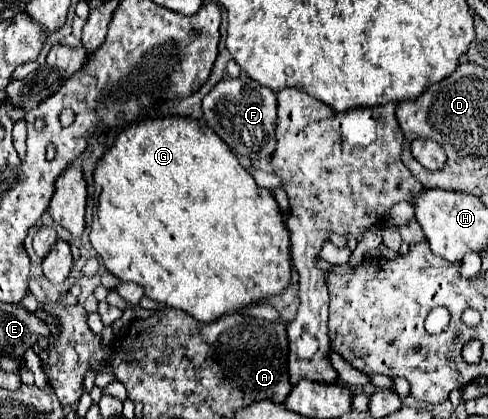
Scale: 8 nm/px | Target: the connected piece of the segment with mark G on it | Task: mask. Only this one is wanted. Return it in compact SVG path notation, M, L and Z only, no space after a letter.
M158 117L126 127L94 171L98 211L90 241L104 267L122 281L134 281L156 303L182 309L200 323L212 323L244 307L282 295L290 285L290 233L274 195L258 187L210 127L186 117Z

